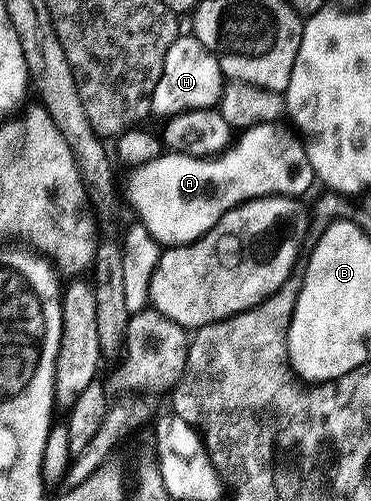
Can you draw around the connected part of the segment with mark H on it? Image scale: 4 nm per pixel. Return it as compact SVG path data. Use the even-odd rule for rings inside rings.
M178 35L171 50L167 50L163 74L159 78L159 86L155 86L152 115L170 118L181 112L212 109L220 101L222 87L223 77L217 56L204 48L196 36Z

